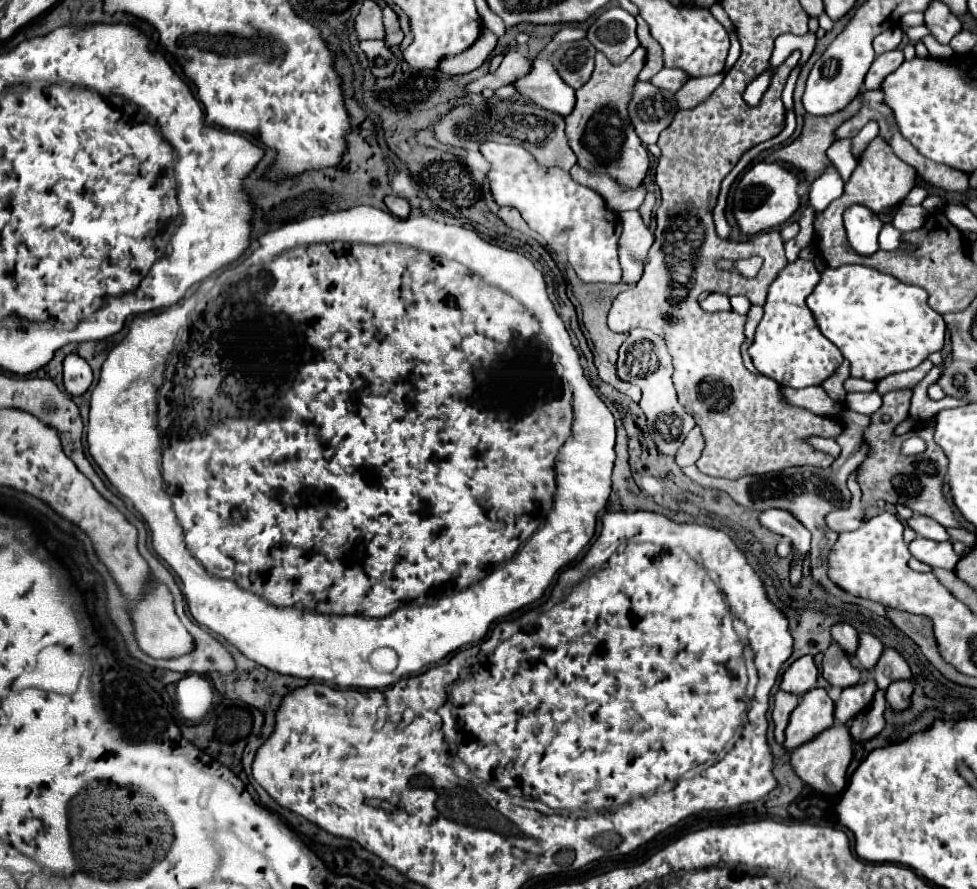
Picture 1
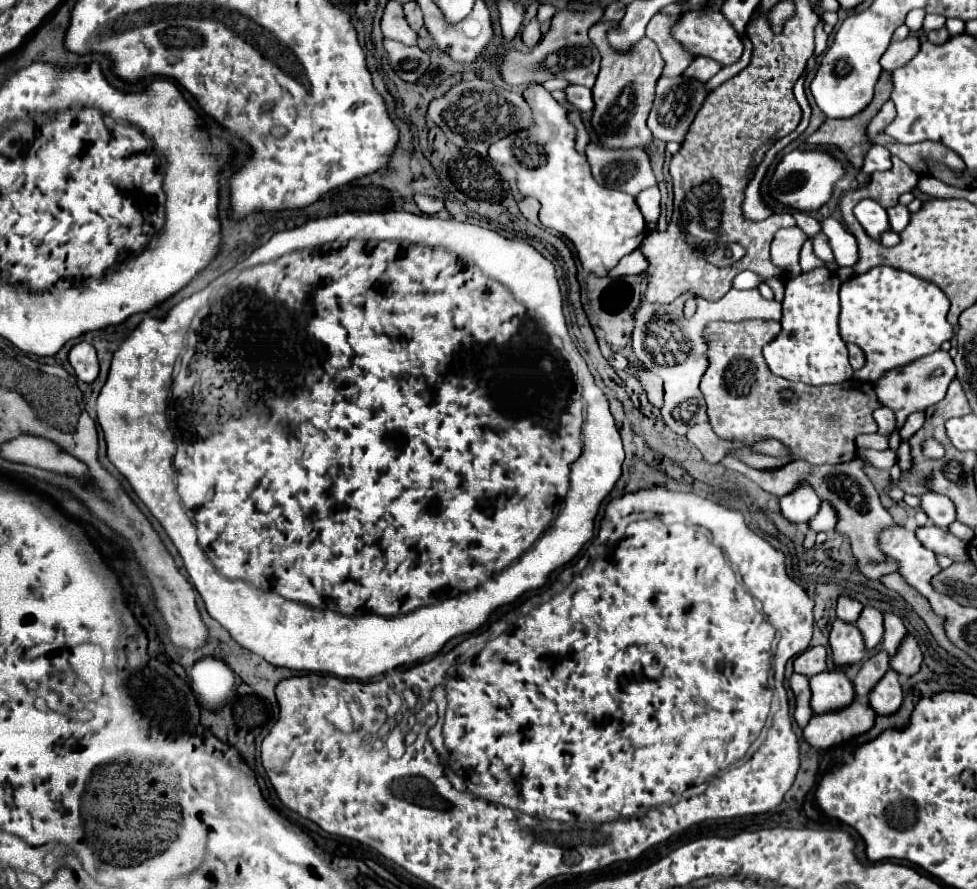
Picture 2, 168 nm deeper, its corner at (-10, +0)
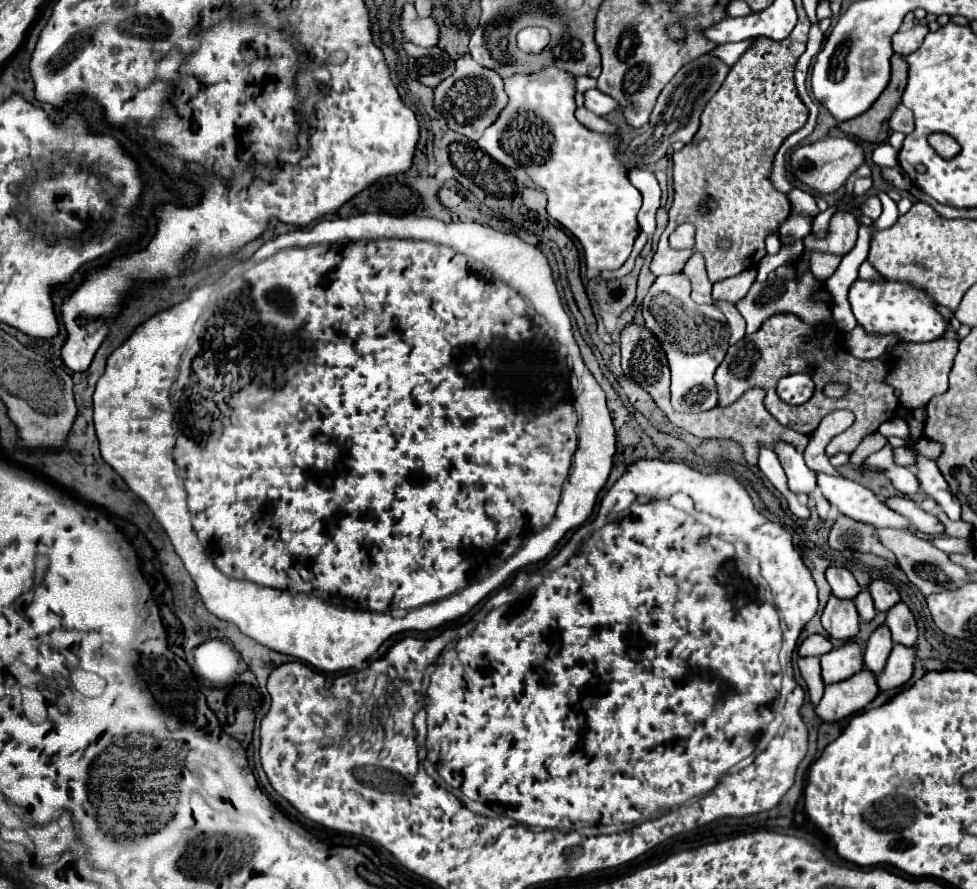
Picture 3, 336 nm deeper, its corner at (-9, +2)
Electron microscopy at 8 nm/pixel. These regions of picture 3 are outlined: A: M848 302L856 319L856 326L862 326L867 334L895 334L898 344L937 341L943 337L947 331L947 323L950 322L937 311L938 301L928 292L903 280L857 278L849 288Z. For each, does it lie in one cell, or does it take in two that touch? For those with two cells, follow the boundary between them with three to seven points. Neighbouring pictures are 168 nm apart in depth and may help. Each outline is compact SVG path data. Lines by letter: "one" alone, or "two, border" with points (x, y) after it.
A: one

